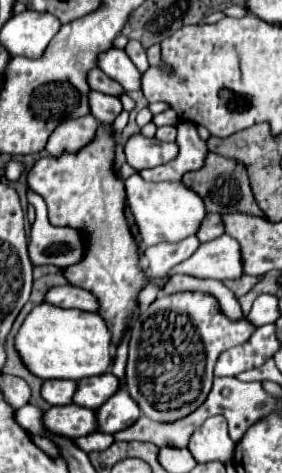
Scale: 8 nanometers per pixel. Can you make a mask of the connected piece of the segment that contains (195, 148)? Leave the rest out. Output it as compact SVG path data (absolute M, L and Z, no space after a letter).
M183 122L177 126L179 134L177 134L177 146L179 146L179 154L175 156L175 160L163 164L163 166L155 166L149 170L141 170L139 174L145 180L151 182L163 182L163 180L181 180L181 176L185 172L191 170L199 170L203 166L203 160L207 156L207 144L199 138L195 124L191 122Z

